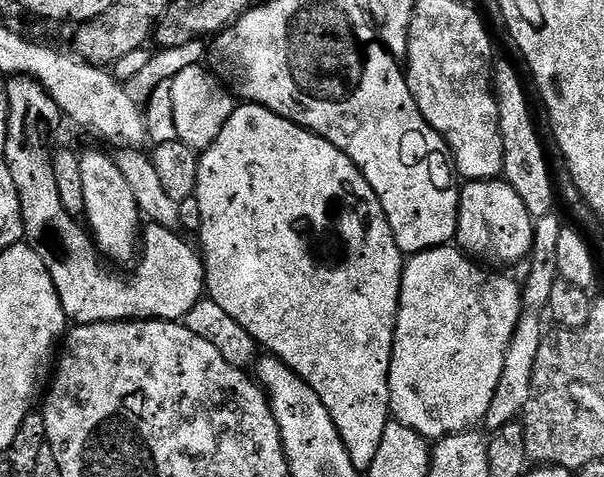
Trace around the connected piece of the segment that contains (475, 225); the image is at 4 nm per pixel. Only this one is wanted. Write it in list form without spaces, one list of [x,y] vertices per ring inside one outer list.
[[[503,179],[468,181],[465,186],[460,189],[455,244],[488,267],[516,265],[523,257],[525,260],[531,254],[536,227],[530,211],[526,211],[526,203],[518,199],[518,191]]]

